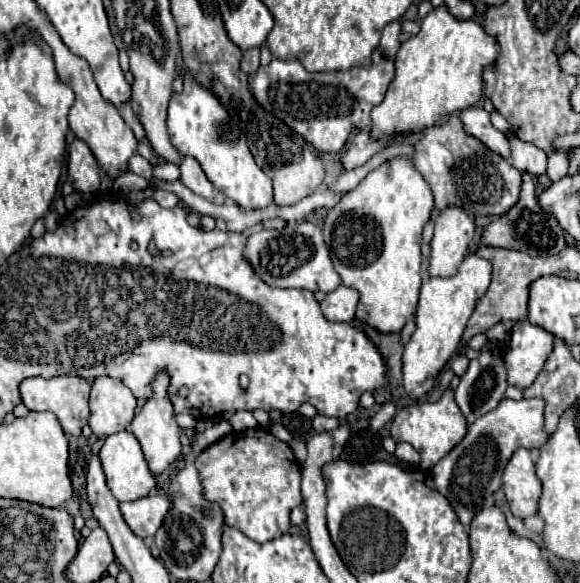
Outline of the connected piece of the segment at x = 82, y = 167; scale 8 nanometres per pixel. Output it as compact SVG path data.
M75 139L69 147L69 183L75 187L79 193L95 193L99 189L99 165L89 151L89 147Z

